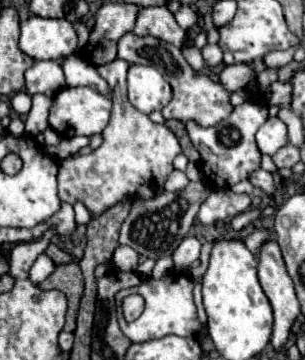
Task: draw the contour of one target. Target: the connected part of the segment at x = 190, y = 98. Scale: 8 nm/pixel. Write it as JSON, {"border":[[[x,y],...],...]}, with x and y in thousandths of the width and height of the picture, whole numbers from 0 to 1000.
{"border":[[[420,89],[387,111],[387,161],[413,167],[426,178],[505,183],[538,206],[538,217],[557,228],[557,239],[570,250],[557,289],[531,300],[531,322],[544,333],[551,328],[577,328],[590,339],[643,333],[656,350],[702,350],[761,311],[761,294],[748,283],[754,256],[741,256],[715,228],[695,228],[675,206],[636,200],[623,189],[623,178],[603,167],[590,133],[577,133],[564,122],[544,122],[498,100],[446,100],[446,94]]]}

